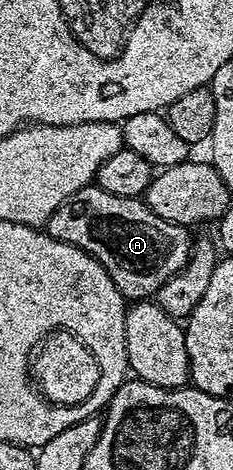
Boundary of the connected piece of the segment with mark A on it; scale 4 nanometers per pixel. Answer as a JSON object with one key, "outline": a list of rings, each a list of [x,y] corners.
{"outline":[[[94,183],[69,195],[69,199],[65,199],[65,203],[61,203],[61,207],[57,207],[53,215],[49,215],[45,231],[53,239],[68,241],[73,247],[93,255],[93,259],[97,259],[101,267],[109,271],[109,279],[117,283],[117,291],[121,291],[123,298],[131,303],[154,298],[157,290],[185,267],[193,244],[192,230],[188,226],[174,225],[161,219],[161,215],[153,213],[146,200],[125,195],[109,195],[109,191]]]}

